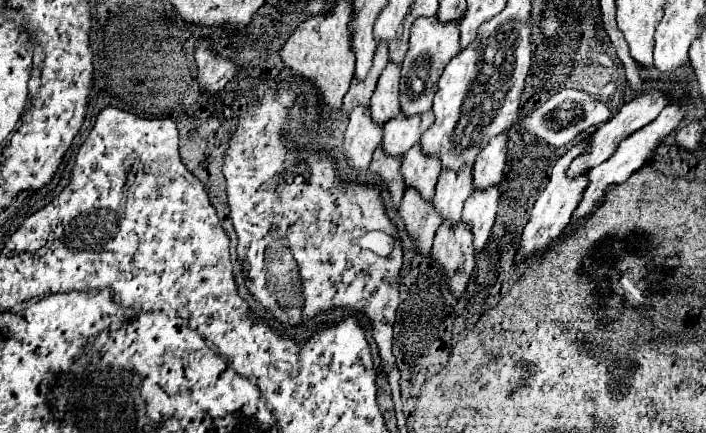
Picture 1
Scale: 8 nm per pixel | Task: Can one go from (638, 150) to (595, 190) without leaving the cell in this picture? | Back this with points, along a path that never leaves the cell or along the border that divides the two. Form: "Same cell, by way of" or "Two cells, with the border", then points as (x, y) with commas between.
Same cell, by way of (614, 166)

